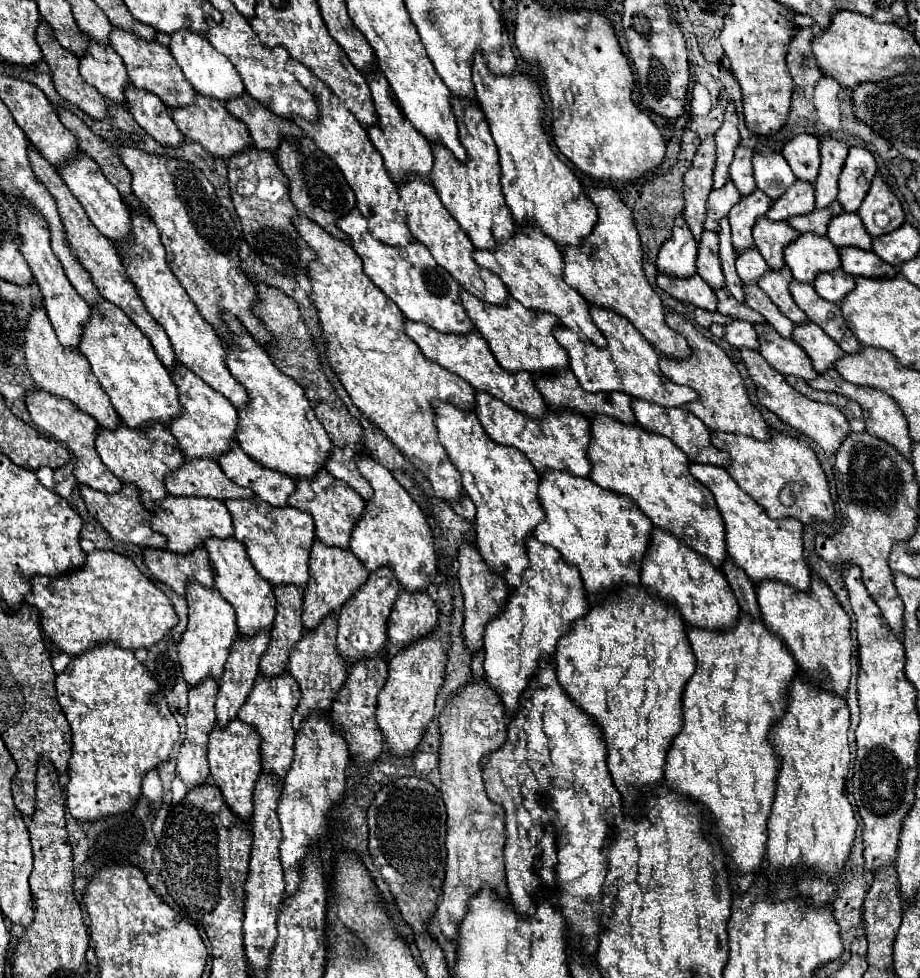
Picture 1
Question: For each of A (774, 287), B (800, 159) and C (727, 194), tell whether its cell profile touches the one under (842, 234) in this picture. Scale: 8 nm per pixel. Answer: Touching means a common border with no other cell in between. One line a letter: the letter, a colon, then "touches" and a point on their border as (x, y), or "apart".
A: apart
B: apart
C: apart

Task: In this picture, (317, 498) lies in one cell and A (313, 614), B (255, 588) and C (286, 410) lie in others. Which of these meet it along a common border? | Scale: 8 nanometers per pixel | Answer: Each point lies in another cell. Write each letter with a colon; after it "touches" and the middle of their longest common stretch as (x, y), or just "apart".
A: touches (331, 546)
B: apart
C: touches (312, 477)

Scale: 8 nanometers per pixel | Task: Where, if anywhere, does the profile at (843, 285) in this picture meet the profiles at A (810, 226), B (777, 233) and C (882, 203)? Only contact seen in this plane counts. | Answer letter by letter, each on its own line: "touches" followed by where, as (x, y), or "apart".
A: apart
B: apart
C: apart

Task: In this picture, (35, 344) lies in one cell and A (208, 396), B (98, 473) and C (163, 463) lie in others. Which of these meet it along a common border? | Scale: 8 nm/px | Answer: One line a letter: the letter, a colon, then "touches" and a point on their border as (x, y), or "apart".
A: apart
B: touches (71, 403)
C: touches (108, 429)

